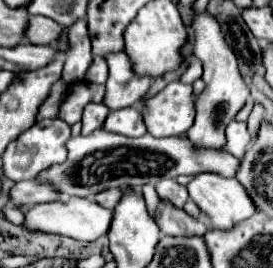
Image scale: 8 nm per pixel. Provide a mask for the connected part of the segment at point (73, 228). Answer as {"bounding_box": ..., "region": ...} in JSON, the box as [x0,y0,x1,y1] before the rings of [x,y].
{"bounding_box":[23,197,113,241],"region":[[[61,197],[49,203],[39,203],[33,205],[31,209],[25,211],[25,221],[23,227],[27,231],[43,231],[43,233],[57,233],[65,237],[73,237],[79,241],[95,241],[101,235],[107,235],[109,225],[111,225],[113,211],[97,205],[91,199],[81,199],[81,197]]]}

